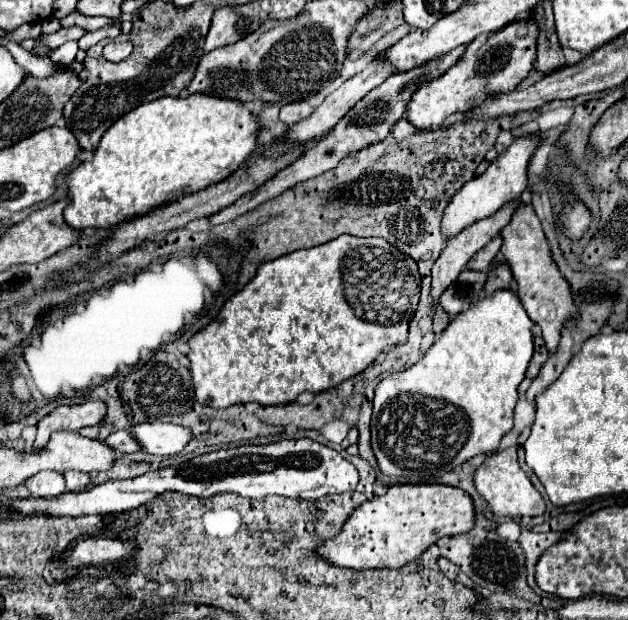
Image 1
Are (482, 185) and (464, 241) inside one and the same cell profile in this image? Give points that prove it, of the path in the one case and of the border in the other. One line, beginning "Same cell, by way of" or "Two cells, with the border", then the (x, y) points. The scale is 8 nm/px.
Two cells, with the border (446, 242), (452, 240), (460, 231), (467, 229), (476, 221), (481, 221), (497, 213), (500, 207), (503, 207), (505, 204), (519, 200)

